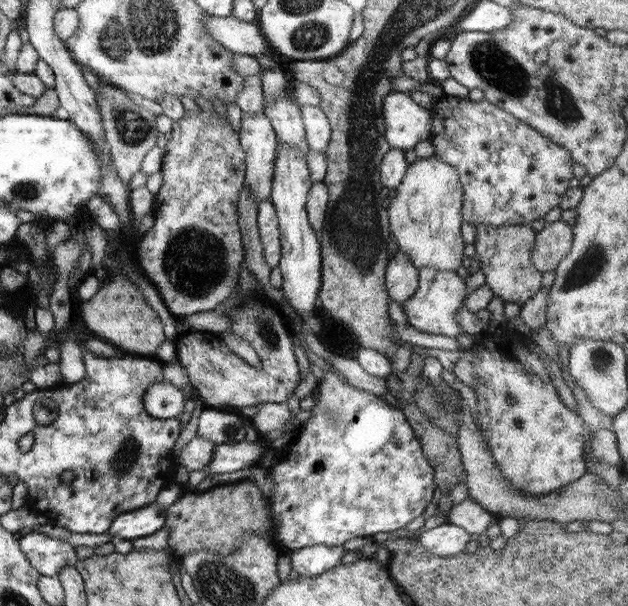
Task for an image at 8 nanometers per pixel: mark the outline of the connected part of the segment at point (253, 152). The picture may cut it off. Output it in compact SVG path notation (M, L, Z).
M242 113L238 135L245 152L245 185L254 191L258 201L263 200L271 195L271 177L279 139L264 113Z

